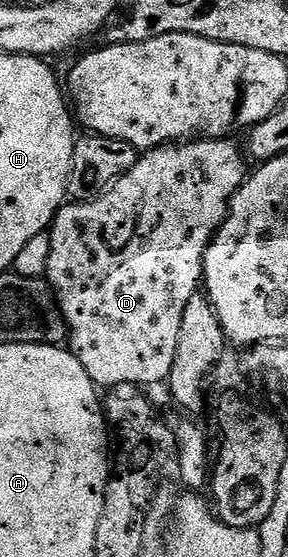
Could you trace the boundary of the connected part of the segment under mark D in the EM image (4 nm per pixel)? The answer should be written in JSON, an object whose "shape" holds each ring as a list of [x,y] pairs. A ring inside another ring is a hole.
{"shape":[[[199,137],[178,145],[154,147],[153,150],[140,154],[137,162],[103,195],[96,199],[68,202],[60,206],[55,218],[51,220],[51,249],[45,278],[53,289],[55,299],[59,303],[59,312],[63,314],[69,328],[69,350],[77,357],[77,361],[81,361],[85,373],[89,373],[96,388],[121,389],[125,383],[140,383],[143,387],[149,386],[150,383],[166,384],[173,369],[173,361],[177,357],[177,336],[181,333],[181,317],[185,313],[185,305],[189,305],[189,297],[193,297],[200,290],[203,281],[203,258],[220,225],[227,219],[228,203],[249,174],[249,167],[243,164],[244,152],[240,144],[238,147],[233,140],[231,137]]]}

